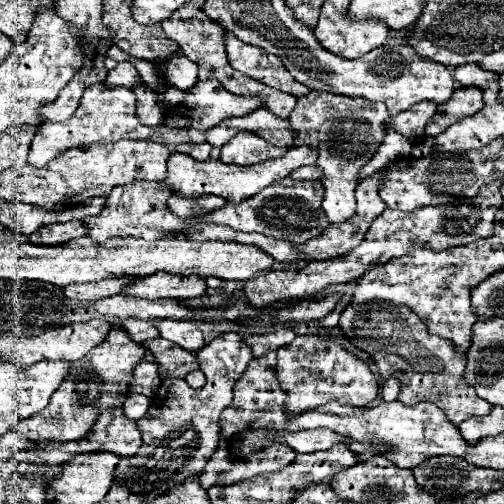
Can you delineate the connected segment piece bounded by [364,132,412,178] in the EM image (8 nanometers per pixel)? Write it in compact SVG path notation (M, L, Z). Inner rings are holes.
M388 132L384 142L380 144L380 150L376 152L376 156L368 164L364 164L364 178L376 174L388 162L396 162L404 156L410 156L410 150L412 150L412 144L408 140L404 140L396 132Z

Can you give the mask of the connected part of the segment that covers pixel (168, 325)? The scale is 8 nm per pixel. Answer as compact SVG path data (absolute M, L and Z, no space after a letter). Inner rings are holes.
M154 320L154 324L160 330L160 336L178 344L180 348L196 354L200 348L204 348L204 336L196 328L194 322L186 320Z

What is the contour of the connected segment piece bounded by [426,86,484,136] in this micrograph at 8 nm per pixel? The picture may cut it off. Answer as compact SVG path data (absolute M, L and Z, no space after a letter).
M464 86L458 88L448 102L438 106L434 118L426 124L426 136L438 136L446 128L450 128L454 122L472 116L484 108L484 98L480 88Z

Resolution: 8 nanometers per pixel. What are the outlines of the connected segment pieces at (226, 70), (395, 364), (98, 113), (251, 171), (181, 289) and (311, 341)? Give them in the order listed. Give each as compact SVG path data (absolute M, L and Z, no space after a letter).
M184 4L182 8L178 8L164 24L162 24L164 32L168 38L176 40L184 52L184 56L188 56L188 60L198 64L198 80L208 80L214 78L218 80L228 92L238 94L238 96L262 96L268 104L268 110L274 112L280 118L288 118L290 112L296 106L296 98L292 94L268 88L248 76L244 76L242 72L236 72L234 68L230 68L228 60L226 60L226 48L224 48L224 28L216 22L212 22L204 10L196 8L194 4Z
M372 300L372 304L348 304L340 316L338 326L342 336L346 336L358 350L366 352L376 362L382 382L398 378L398 372L404 374L398 378L398 400L402 404L416 406L428 400L436 404L454 426L470 416L484 416L490 412L492 406L462 380L466 366L464 354L456 352L452 342L428 334L424 322L410 308L384 304L384 300Z
M92 84L84 90L80 106L78 106L78 110L74 112L72 118L68 118L66 122L48 122L48 124L40 126L36 138L32 140L32 146L30 146L30 162L40 168L40 166L48 164L52 158L56 158L58 154L62 154L64 150L70 150L70 148L76 148L76 146L92 144L92 142L118 142L122 138L146 140L152 132L154 132L154 128L142 126L136 118L136 96L134 96L132 90L128 90L128 88L108 88L106 84Z
M312 146L290 148L286 152L286 156L282 156L282 158L272 158L272 160L266 160L264 164L252 164L248 168L230 166L230 164L220 162L220 160L196 162L186 154L170 154L170 158L168 158L168 176L162 182L162 186L172 190L174 194L180 194L180 196L214 194L214 196L226 198L232 204L240 204L240 200L246 200L248 196L254 196L256 192L264 190L268 184L274 184L276 180L282 180L286 176L290 176L294 170L298 170L300 166L308 166L308 164L316 164L316 148L312 148Z
M158 272L146 278L134 278L130 286L124 288L124 294L132 294L138 298L172 298L172 300L186 300L186 298L200 298L206 292L204 278L192 276L176 276L168 272Z
M296 336L292 344L280 348L276 378L280 380L280 388L284 386L284 392L288 392L288 400L284 402L288 416L298 416L332 400L352 408L368 408L380 394L380 382L370 368L328 336Z

